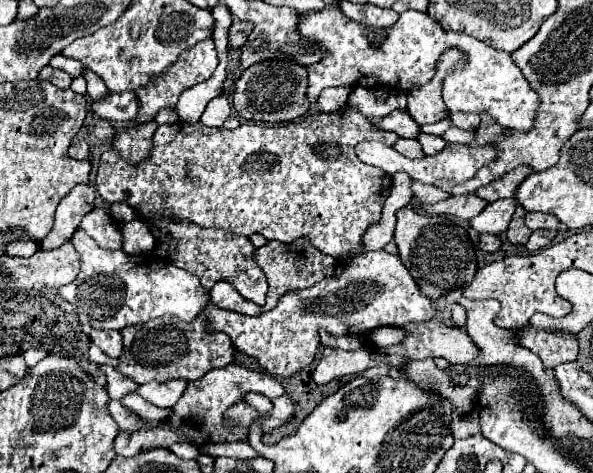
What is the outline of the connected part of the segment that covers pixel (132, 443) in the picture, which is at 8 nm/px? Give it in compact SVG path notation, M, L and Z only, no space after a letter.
M230 363L222 369L212 369L206 373L204 379L188 383L188 389L180 397L180 401L174 405L174 415L170 419L170 425L162 425L156 429L144 429L138 433L118 433L114 439L114 451L122 457L134 457L140 453L140 449L156 449L162 445L172 445L172 443L184 443L184 441L194 441L194 443L232 443L232 441L246 441L246 433L240 427L226 427L222 423L222 415L228 407L234 403L242 401L242 395L254 391L260 395L266 395L270 399L280 397L284 393L282 383L272 377L270 373L264 371L252 371L246 367L240 367L236 363Z

